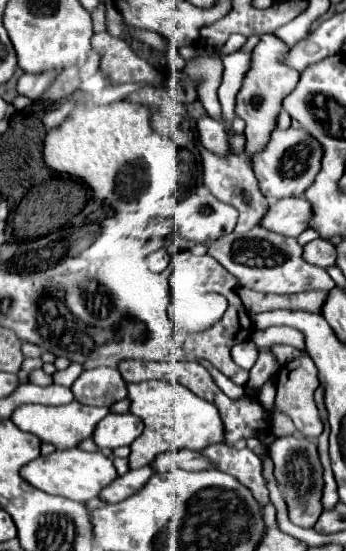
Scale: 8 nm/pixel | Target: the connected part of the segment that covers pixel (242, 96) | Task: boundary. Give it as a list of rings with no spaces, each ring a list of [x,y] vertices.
[[[263,34],[259,44],[251,52],[251,66],[243,78],[243,86],[237,94],[237,104],[235,104],[235,114],[245,120],[245,136],[247,136],[247,158],[255,154],[255,150],[261,150],[267,142],[267,138],[273,132],[273,124],[277,114],[281,112],[281,102],[283,98],[297,86],[299,82],[299,72],[289,68],[283,60],[289,54],[289,46],[281,42],[275,34]]]

